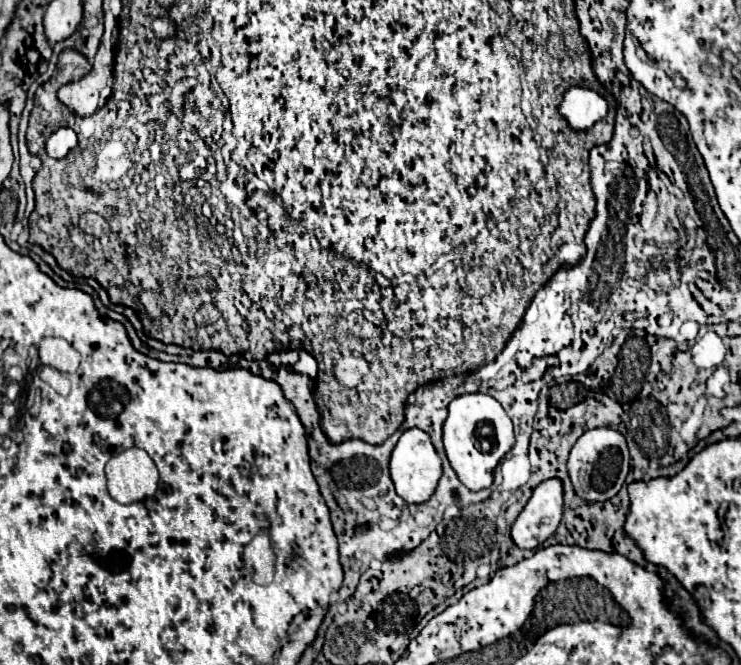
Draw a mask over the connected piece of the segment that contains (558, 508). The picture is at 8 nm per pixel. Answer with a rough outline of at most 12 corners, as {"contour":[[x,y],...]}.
{"contour":[[561,480],[541,482],[511,538],[539,548],[563,516]]}

